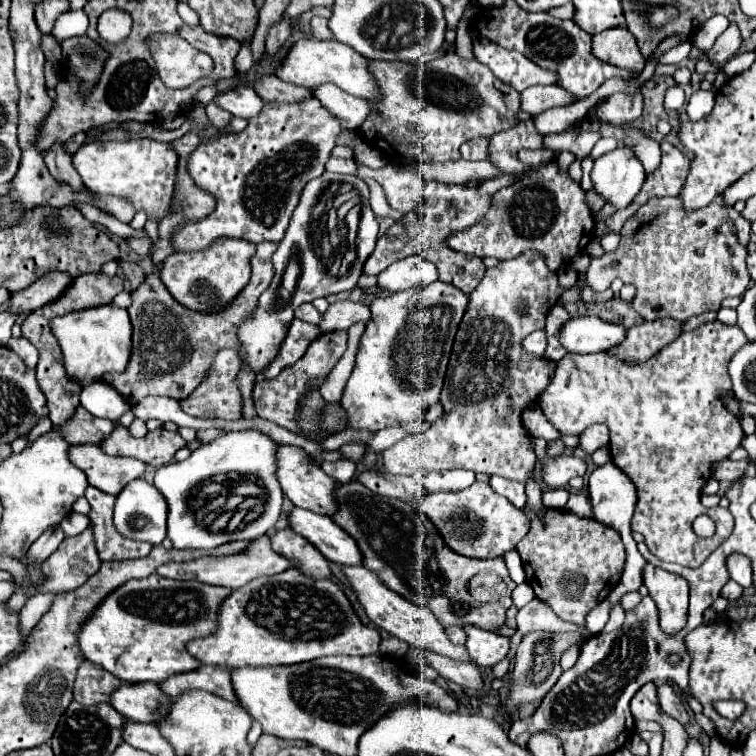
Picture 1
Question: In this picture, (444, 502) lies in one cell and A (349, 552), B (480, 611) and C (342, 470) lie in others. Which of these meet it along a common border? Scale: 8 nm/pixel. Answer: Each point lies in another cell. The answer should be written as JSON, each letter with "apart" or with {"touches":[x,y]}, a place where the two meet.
{"A":"apart","B":{"touches":[444,540]},"C":"apart"}

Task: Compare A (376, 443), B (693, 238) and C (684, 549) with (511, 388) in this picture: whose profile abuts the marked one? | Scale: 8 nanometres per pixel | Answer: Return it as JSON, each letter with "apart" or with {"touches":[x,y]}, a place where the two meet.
{"A":{"touches":[394,443]},"B":{"touches":[560,296]},"C":{"touches":[548,383]}}

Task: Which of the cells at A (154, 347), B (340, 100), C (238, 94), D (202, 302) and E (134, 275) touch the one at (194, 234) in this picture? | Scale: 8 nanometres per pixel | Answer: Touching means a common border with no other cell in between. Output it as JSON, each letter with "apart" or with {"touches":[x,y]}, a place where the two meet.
{"A":{"touches":[267,240]},"B":{"touches":[328,110]},"C":{"touches":[258,113]},"D":{"touches":[214,241]},"E":"apart"}

